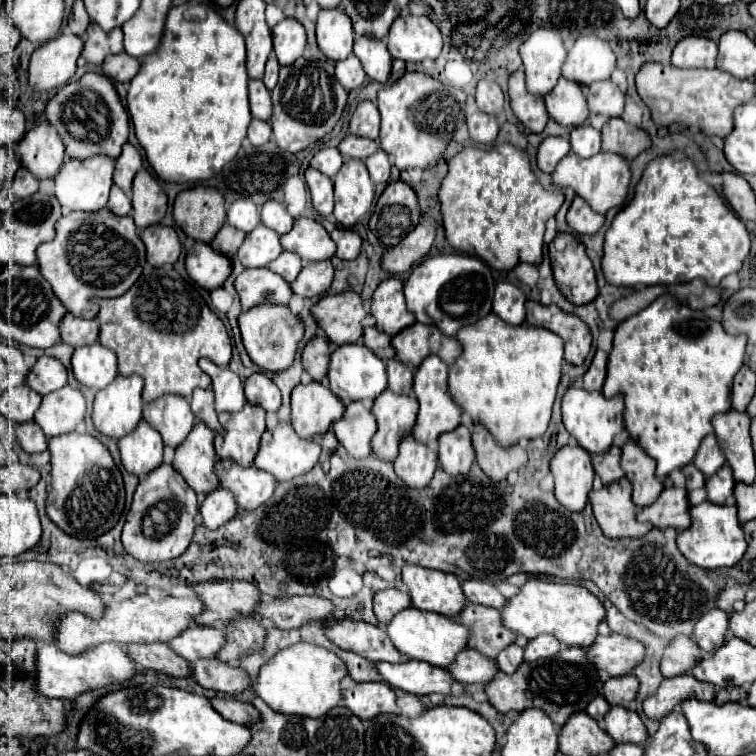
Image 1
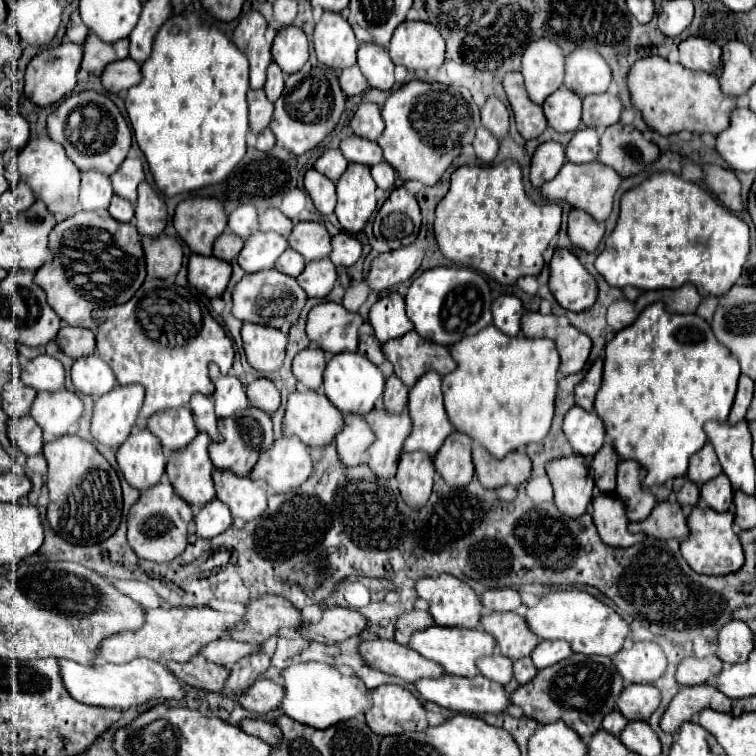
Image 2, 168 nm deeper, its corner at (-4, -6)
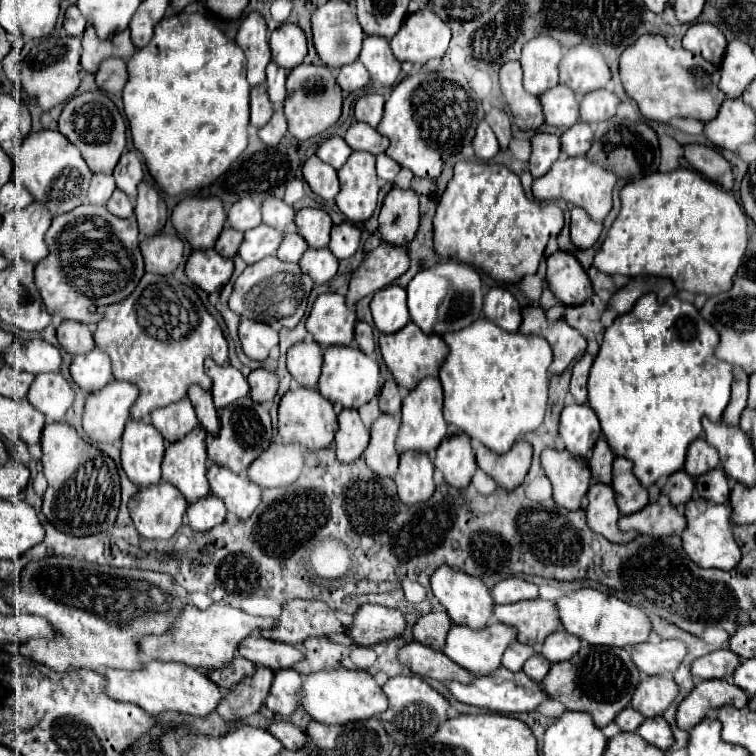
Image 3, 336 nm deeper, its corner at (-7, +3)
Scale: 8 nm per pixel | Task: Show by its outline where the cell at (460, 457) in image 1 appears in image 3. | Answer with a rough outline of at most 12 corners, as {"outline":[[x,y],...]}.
{"outline":[[469,436],[445,438],[433,464],[465,488],[477,470]]}

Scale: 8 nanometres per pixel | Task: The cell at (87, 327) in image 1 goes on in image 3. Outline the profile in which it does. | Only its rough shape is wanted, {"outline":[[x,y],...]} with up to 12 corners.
{"outline":[[63,320],[57,340],[69,354],[95,348],[87,324]]}

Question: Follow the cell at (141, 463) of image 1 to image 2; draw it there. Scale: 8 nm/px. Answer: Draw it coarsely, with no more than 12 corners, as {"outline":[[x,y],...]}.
{"outline":[[134,427],[118,447],[124,479],[154,487],[166,467],[160,441]]}

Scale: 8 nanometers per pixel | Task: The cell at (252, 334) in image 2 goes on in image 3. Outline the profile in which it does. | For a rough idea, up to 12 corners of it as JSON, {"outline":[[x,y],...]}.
{"outline":[[241,320],[239,340],[261,362],[279,344],[271,326]]}

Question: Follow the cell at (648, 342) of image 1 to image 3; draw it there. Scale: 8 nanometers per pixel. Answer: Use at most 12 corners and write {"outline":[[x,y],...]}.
{"outline":[[653,292],[605,330],[589,406],[645,488],[727,408],[733,366]]}

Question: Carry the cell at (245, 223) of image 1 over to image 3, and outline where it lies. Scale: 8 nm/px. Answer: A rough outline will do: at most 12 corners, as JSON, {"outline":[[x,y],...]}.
{"outline":[[249,196],[227,212],[235,230],[261,224],[261,206]]}

